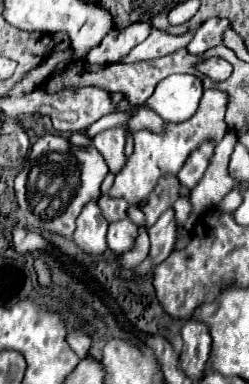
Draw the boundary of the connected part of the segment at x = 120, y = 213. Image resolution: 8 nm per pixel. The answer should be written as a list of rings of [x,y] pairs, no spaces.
[[[106,195],[100,197],[100,209],[102,209],[102,215],[106,217],[108,223],[126,219],[126,209],[128,207],[130,207],[130,203],[124,201],[124,199],[110,199]]]

